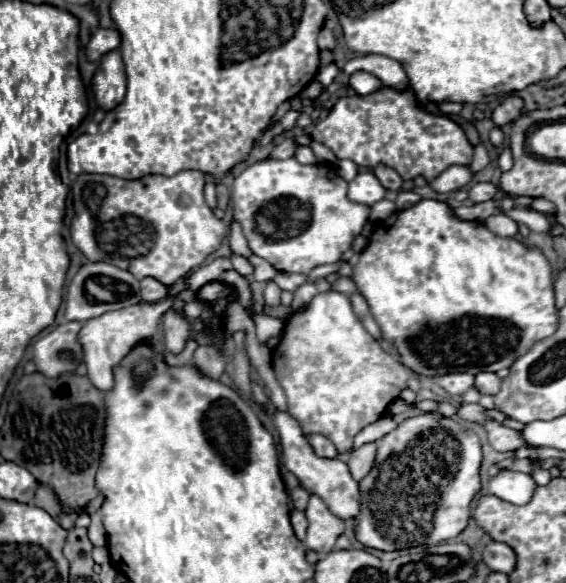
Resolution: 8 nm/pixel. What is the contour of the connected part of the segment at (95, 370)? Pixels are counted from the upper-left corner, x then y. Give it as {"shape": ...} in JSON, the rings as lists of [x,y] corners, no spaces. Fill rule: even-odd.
{"shape":[[[165,297],[157,303],[139,303],[127,309],[103,313],[99,317],[87,319],[79,331],[79,343],[83,345],[83,361],[87,365],[87,377],[91,383],[101,389],[109,391],[113,387],[113,367],[141,341],[141,339],[155,339],[157,321],[161,315],[171,307],[171,297]]]}

